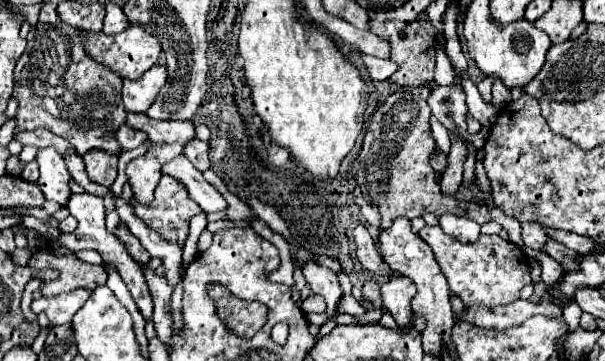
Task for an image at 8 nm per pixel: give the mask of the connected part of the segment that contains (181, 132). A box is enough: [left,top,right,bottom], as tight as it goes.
[125,113,195,145]

